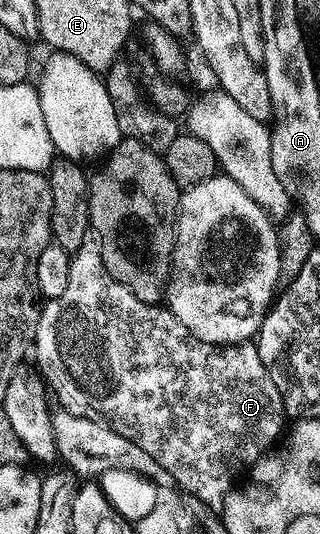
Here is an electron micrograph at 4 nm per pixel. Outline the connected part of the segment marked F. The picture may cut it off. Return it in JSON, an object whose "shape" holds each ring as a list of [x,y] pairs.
{"shape":[[[94,236],[81,240],[81,248],[74,250],[70,257],[69,284],[65,287],[63,295],[50,299],[40,309],[39,323],[33,343],[33,358],[35,354],[36,360],[39,361],[39,370],[43,373],[44,380],[47,381],[47,384],[45,383],[46,389],[48,391],[51,389],[55,393],[56,400],[59,401],[58,405],[73,416],[102,420],[121,436],[133,440],[133,444],[145,448],[145,452],[149,452],[149,456],[153,456],[157,460],[157,464],[161,464],[161,468],[167,470],[168,479],[184,495],[190,496],[189,494],[192,494],[197,501],[203,502],[199,504],[202,504],[206,509],[216,512],[222,511],[225,496],[236,485],[235,477],[238,474],[246,475],[251,467],[280,441],[281,435],[284,433],[285,415],[281,392],[277,392],[277,384],[273,384],[265,364],[261,364],[258,345],[254,341],[248,340],[229,346],[215,346],[212,342],[206,342],[190,334],[185,328],[185,324],[181,324],[181,320],[177,320],[177,316],[173,316],[170,309],[159,304],[137,300],[137,296],[133,296],[133,292],[129,292],[129,288],[125,288],[125,284],[121,284],[117,280],[113,280],[113,276],[109,276],[109,272],[101,260],[99,240]]]}

